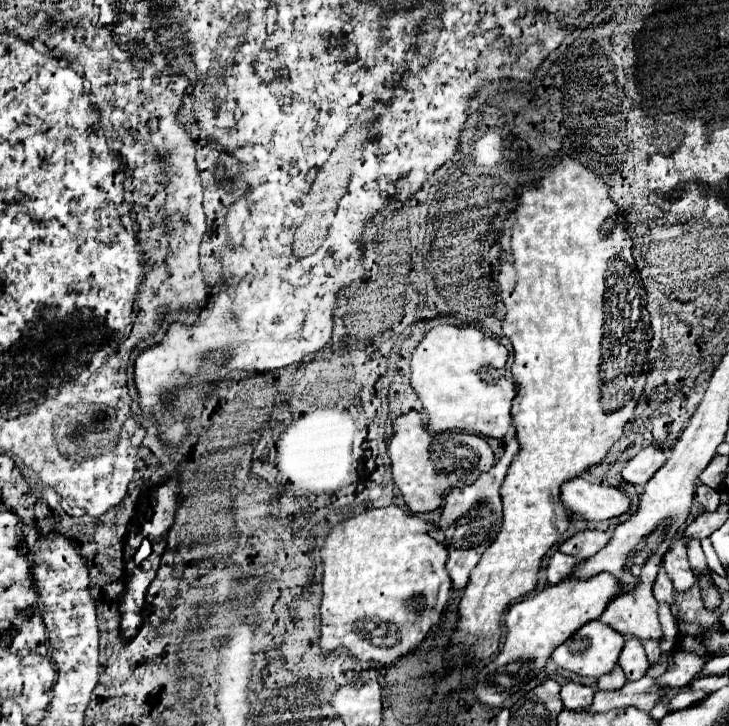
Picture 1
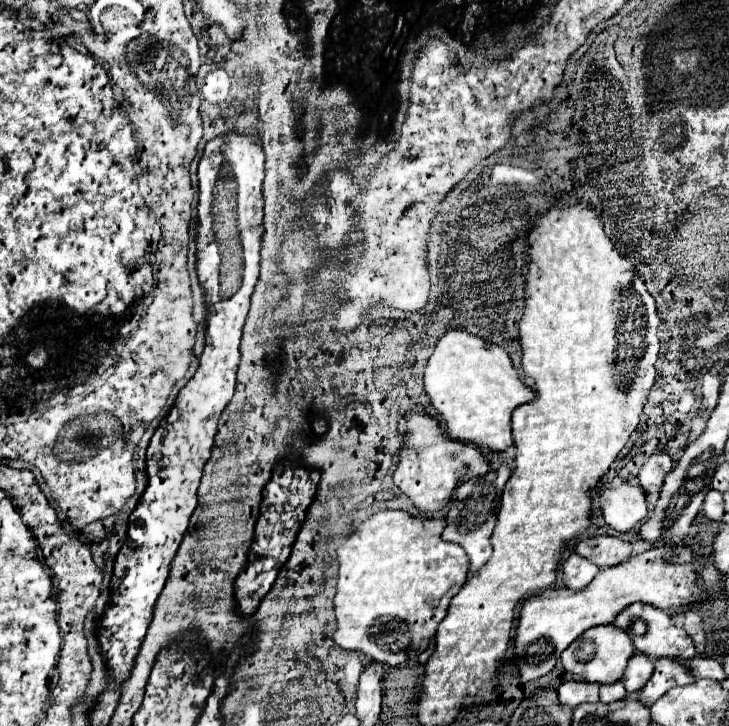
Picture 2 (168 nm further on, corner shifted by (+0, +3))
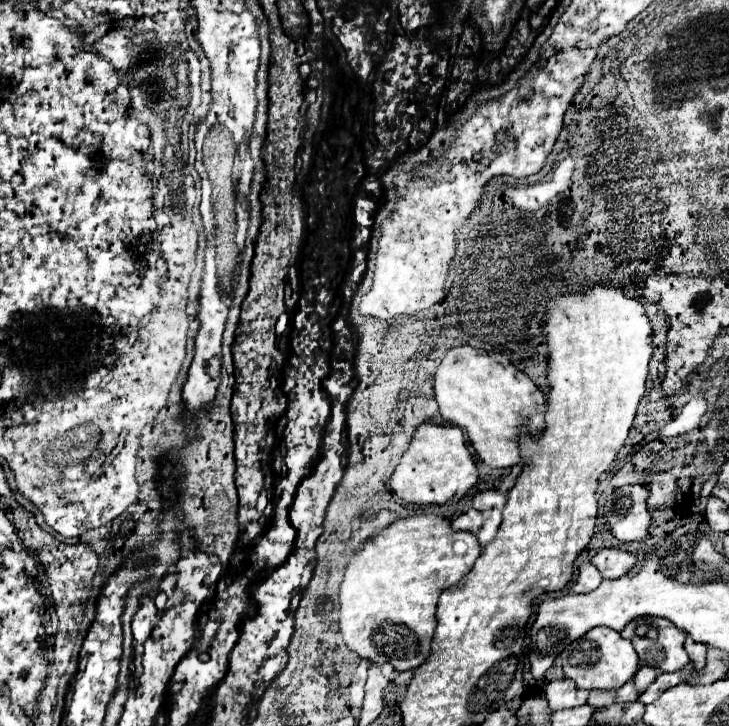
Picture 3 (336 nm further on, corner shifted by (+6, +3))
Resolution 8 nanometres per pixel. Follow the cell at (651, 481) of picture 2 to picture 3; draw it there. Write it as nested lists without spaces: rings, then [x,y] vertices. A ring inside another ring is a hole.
[[[658,471],[650,477],[650,483],[646,485],[650,495],[648,495],[648,507],[670,507],[676,501],[676,479],[670,471]]]

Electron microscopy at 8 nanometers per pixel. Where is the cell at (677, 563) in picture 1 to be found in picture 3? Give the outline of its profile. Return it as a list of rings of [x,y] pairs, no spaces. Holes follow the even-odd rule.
[[[686,639],[686,643],[684,643],[684,647],[686,647],[686,653],[688,653],[688,657],[692,659],[692,663],[694,663],[694,669],[698,671],[700,667],[704,667],[704,657],[706,657],[706,647],[704,645],[700,645],[700,643],[696,643],[694,639]]]

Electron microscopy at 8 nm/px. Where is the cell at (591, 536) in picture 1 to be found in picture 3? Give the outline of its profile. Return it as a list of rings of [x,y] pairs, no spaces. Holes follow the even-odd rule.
[[[598,549],[590,557],[590,563],[596,565],[604,579],[618,579],[636,563],[636,557],[620,549]]]

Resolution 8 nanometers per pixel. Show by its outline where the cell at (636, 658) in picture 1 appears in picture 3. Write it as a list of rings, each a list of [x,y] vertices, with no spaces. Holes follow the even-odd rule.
[[[640,667],[636,671],[636,675],[634,675],[632,681],[634,681],[634,685],[636,685],[638,691],[644,691],[654,679],[656,679],[656,669],[654,667]]]

